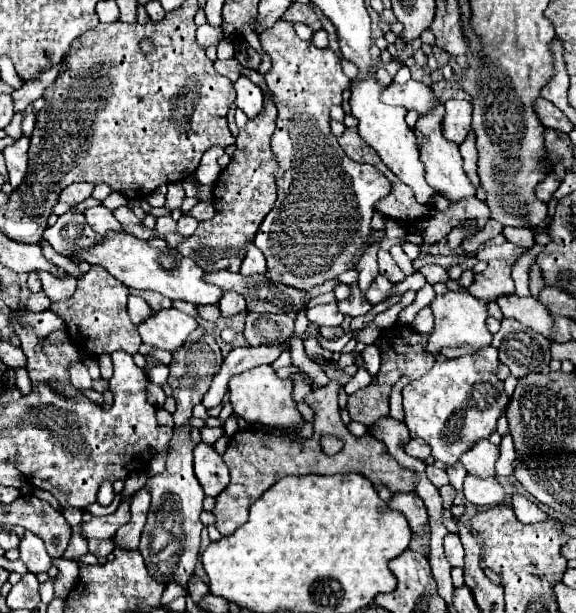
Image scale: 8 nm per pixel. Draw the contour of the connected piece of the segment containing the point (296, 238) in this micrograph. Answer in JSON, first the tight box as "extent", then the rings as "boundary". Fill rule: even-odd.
{"extent":[254,20,390,290],"boundary":[[[278,20],[258,38],[262,50],[272,60],[272,68],[264,78],[270,92],[274,94],[274,102],[278,108],[276,132],[272,134],[270,142],[270,148],[278,162],[278,172],[274,174],[278,200],[264,218],[254,238],[254,246],[262,250],[268,262],[266,278],[270,278],[272,282],[288,284],[290,288],[310,290],[354,266],[358,256],[356,252],[366,248],[366,240],[370,236],[370,218],[374,214],[374,204],[390,194],[390,182],[378,168],[352,162],[340,148],[338,140],[330,134],[330,108],[334,104],[342,104],[342,92],[350,86],[350,78],[342,72],[340,56],[334,54],[330,48],[320,50],[312,42],[300,40],[292,24],[284,20]]]}

